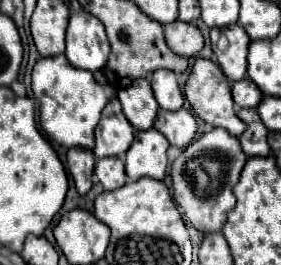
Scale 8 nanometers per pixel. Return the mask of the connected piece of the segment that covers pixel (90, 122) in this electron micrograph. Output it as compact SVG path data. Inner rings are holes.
M65 55L39 59L33 67L33 93L41 107L41 125L45 127L51 141L59 145L73 145L93 149L93 131L99 123L101 111L117 93L115 87L101 85L95 81L91 71L71 67Z

